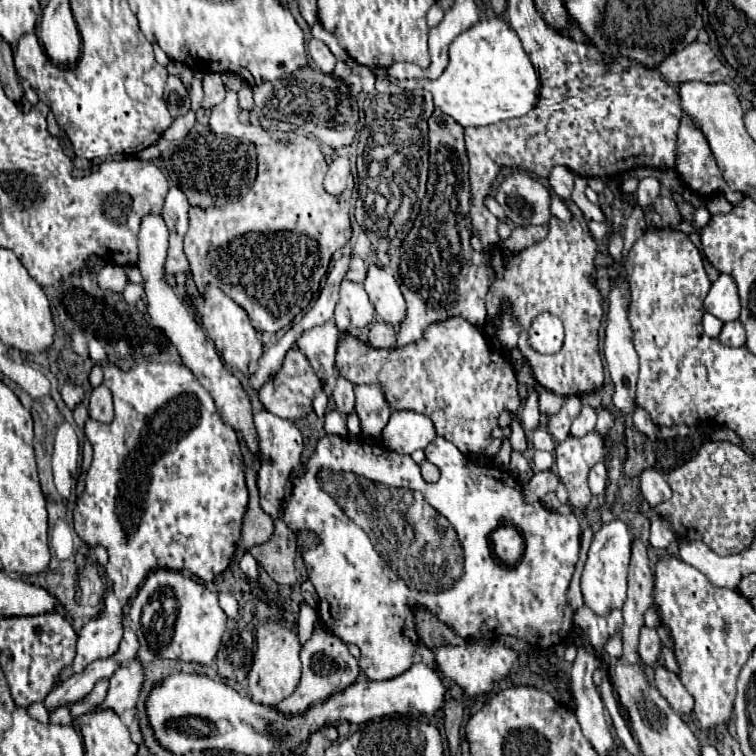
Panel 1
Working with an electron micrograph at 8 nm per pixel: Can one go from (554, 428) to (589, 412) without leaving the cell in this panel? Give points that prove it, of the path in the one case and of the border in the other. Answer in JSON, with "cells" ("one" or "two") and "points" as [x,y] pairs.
{"cells":"two","points":[[570,434],[571,425],[573,424],[573,421],[579,416],[579,407]]}

